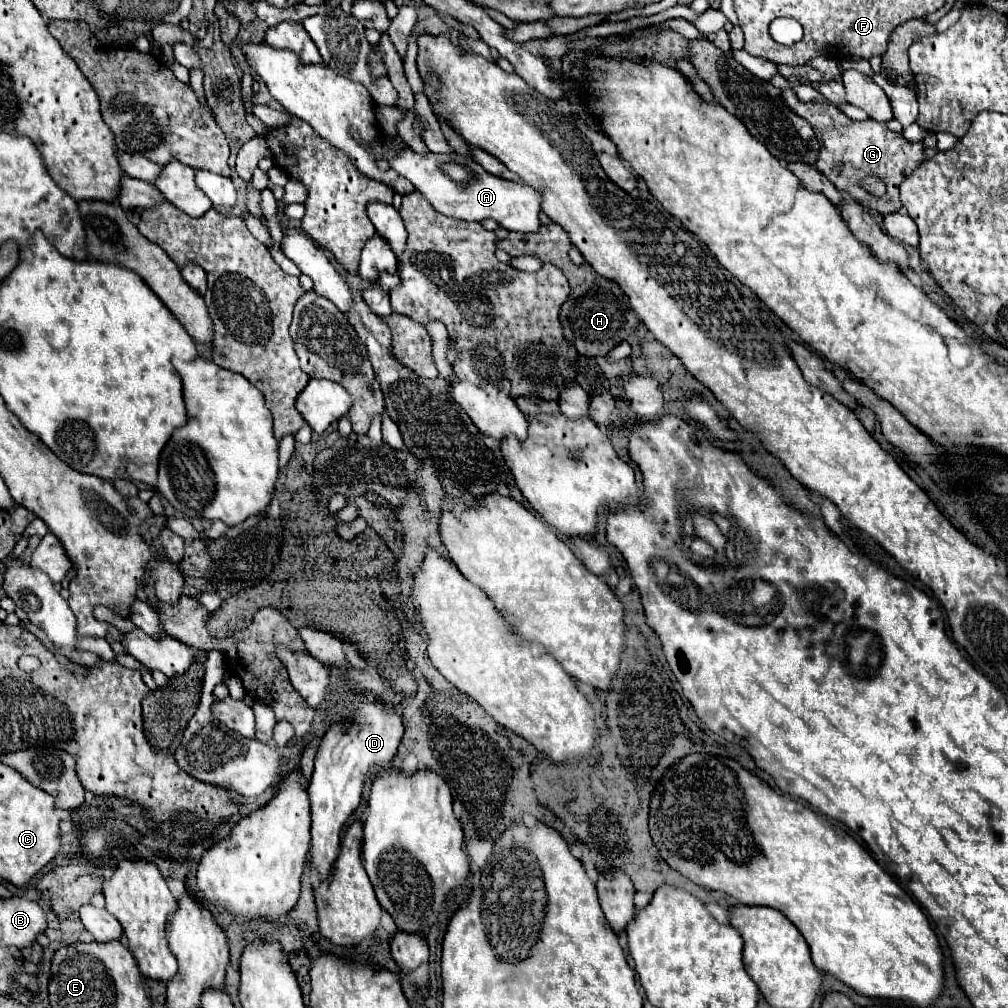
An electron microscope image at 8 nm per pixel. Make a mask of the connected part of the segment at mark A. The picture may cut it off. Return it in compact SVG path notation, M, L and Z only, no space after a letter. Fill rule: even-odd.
M402 144L396 156L388 158L388 162L390 162L390 168L394 168L400 176L408 178L414 184L416 192L420 192L430 202L430 206L444 216L452 216L458 220L476 220L476 222L484 218L494 218L506 230L516 230L516 232L536 232L540 226L540 220L538 220L540 202L542 202L540 192L524 182L510 182L510 180L492 176L472 158L464 158L456 152L418 154L410 146ZM450 158L452 158L452 164L460 164L466 168L468 178L462 184L454 182L444 170L444 166L450 164Z

